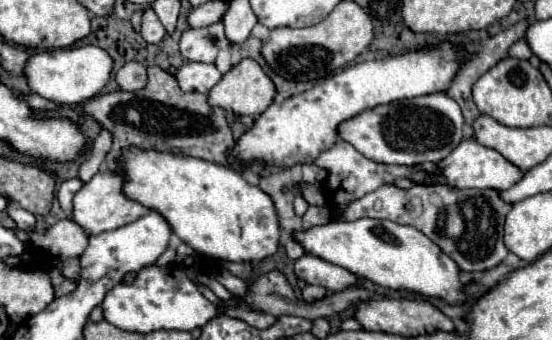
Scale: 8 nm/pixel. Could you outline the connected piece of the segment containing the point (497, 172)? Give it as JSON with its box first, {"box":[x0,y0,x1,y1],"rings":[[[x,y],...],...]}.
{"box":[437,139,521,191],"rings":[[[463,139],[437,165],[439,165],[439,175],[445,177],[447,185],[453,189],[497,189],[497,191],[503,191],[503,189],[511,187],[513,183],[517,183],[519,175],[521,175],[521,171],[513,163],[507,163],[507,159],[503,159],[503,155],[499,155],[495,149],[475,143],[473,139]]]}

